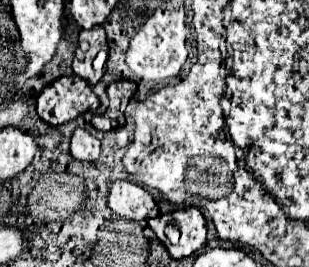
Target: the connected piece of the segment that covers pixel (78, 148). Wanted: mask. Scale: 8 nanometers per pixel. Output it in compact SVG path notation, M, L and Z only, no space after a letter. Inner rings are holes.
M77 128L71 136L71 154L75 160L93 162L99 158L99 140L83 128Z

